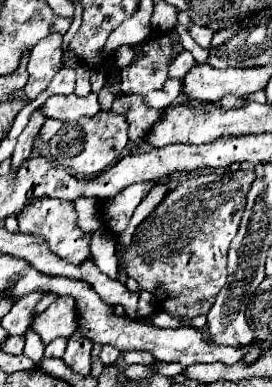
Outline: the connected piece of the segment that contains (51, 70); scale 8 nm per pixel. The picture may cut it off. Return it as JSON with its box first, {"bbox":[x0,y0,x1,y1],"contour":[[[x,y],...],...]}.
{"bbox":[25,34,63,100],"contour":[[[51,34],[43,38],[37,46],[33,46],[27,64],[29,72],[29,80],[25,84],[27,100],[33,100],[39,92],[43,92],[49,86],[55,72],[63,66],[61,42],[63,42],[61,34]]]}

